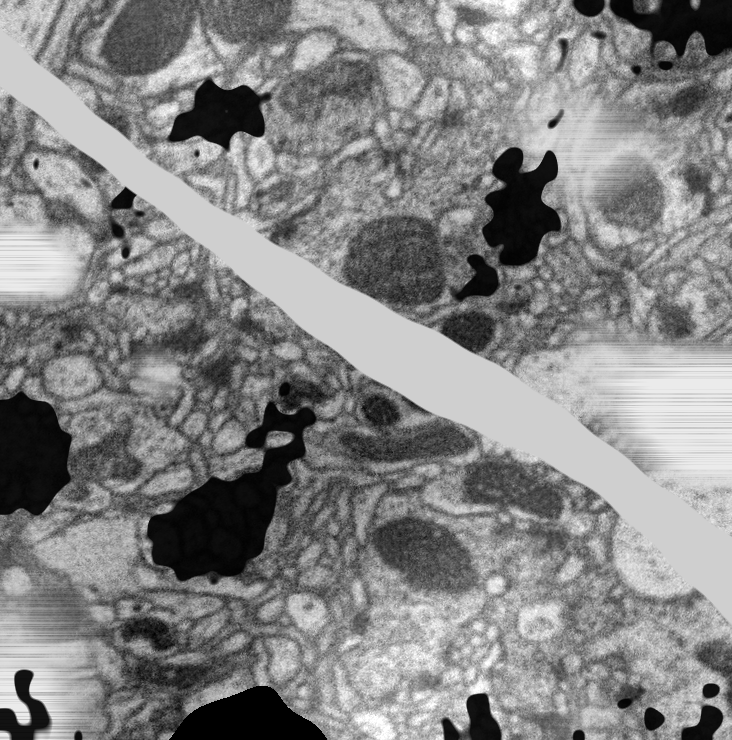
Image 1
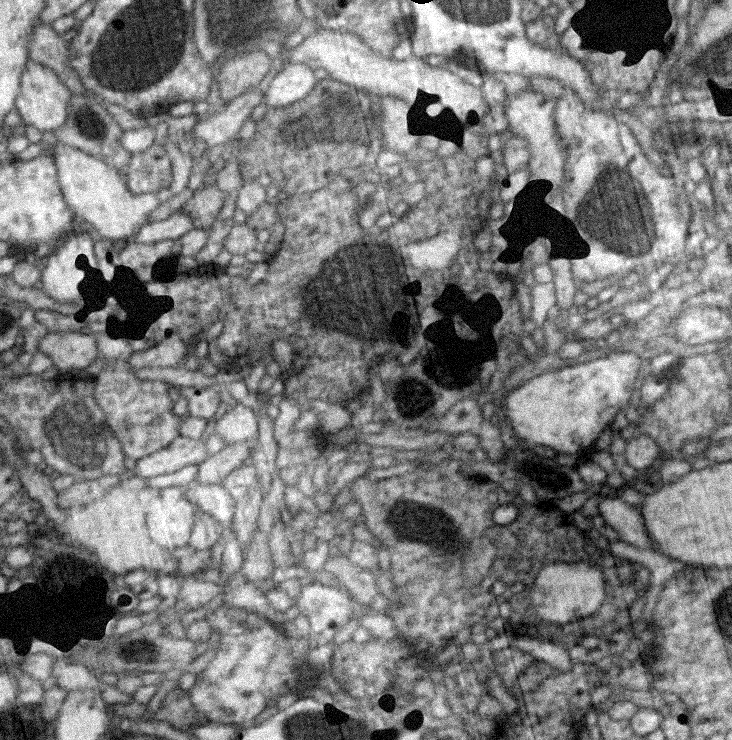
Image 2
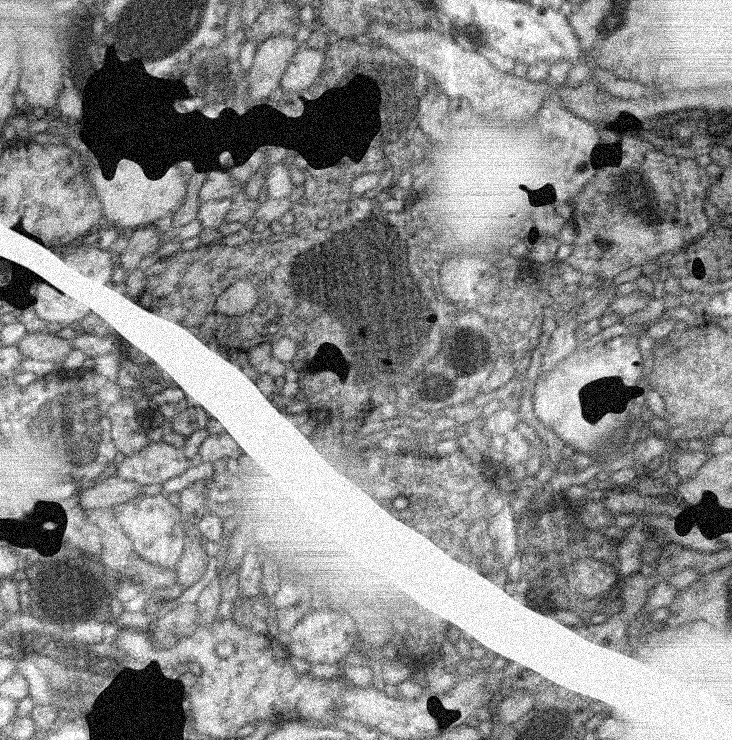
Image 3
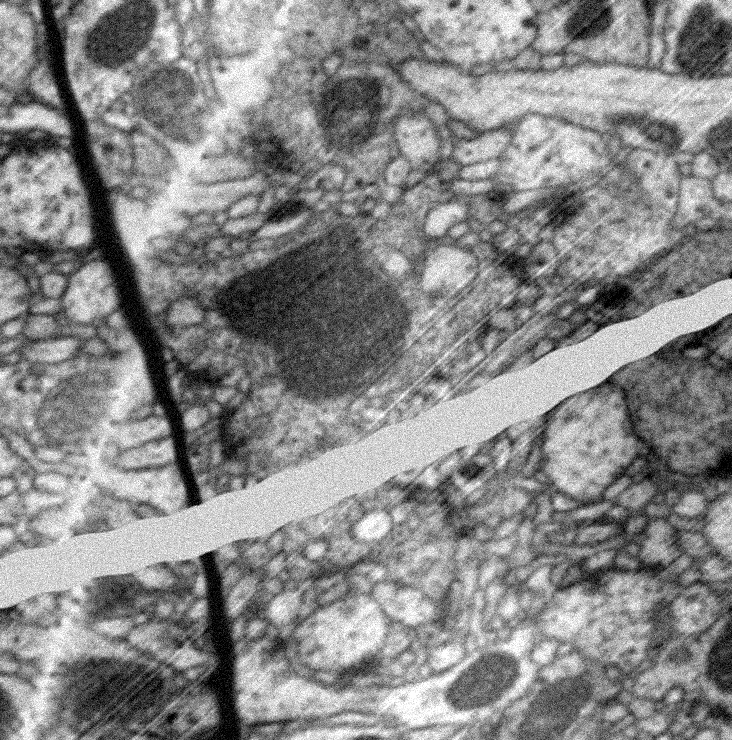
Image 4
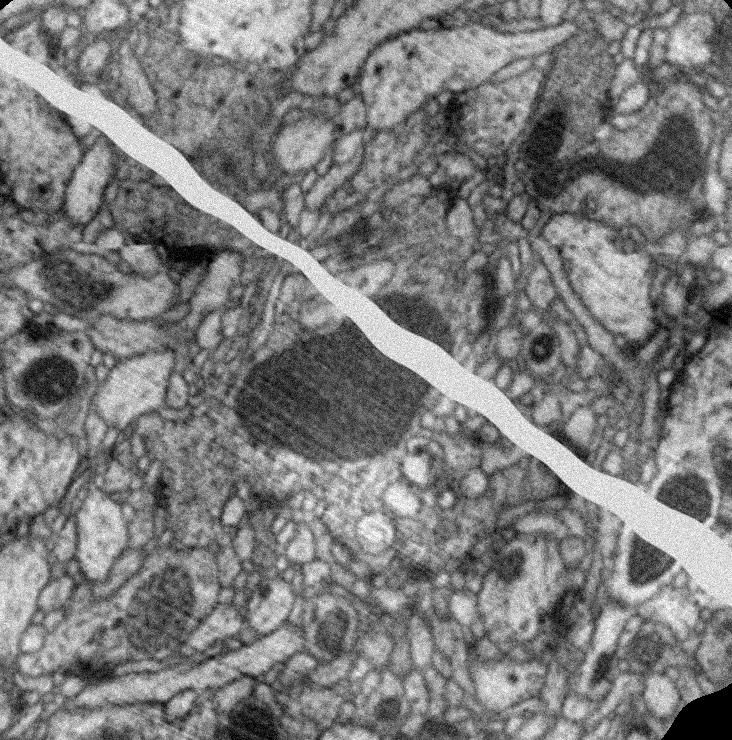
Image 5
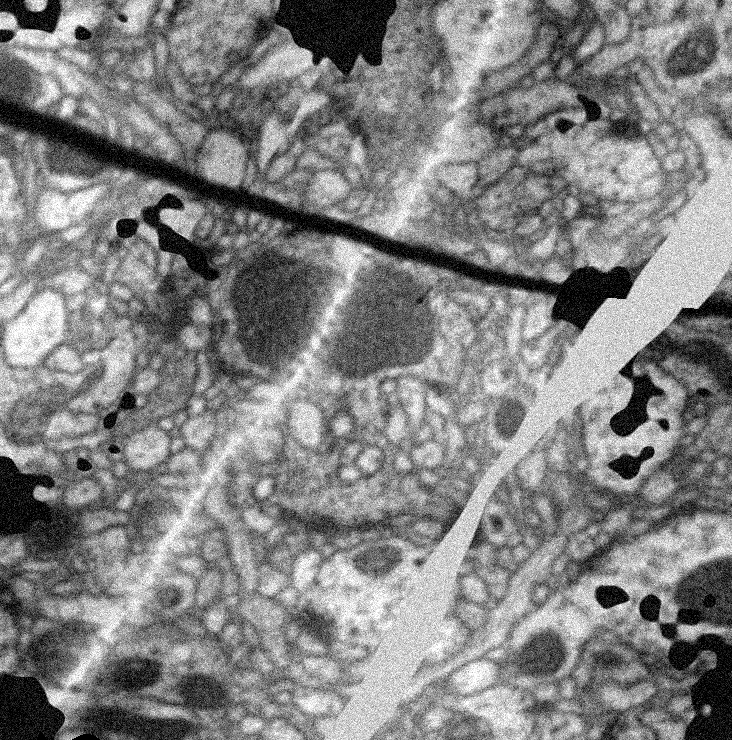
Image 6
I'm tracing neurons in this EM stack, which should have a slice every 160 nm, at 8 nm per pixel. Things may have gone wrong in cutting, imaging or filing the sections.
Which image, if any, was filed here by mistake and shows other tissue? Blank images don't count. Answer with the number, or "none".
none

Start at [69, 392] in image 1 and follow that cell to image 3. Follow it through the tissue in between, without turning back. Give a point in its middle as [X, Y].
[41, 347]

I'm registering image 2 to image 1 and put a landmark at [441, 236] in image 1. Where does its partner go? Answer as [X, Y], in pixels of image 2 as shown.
[420, 266]

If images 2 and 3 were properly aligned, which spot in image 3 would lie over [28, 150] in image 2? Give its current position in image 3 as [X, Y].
[39, 133]

